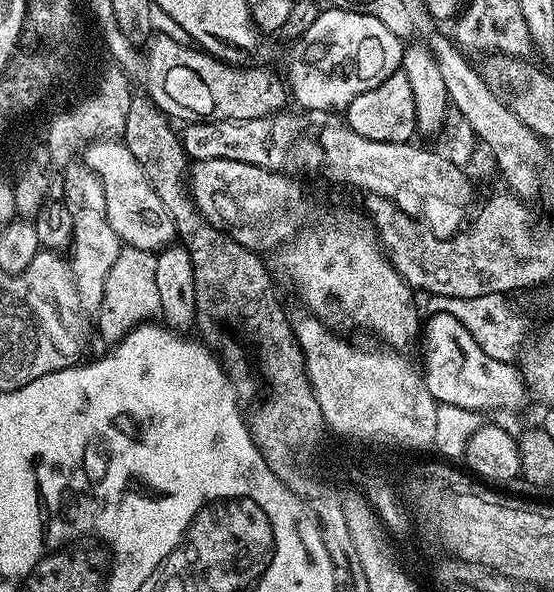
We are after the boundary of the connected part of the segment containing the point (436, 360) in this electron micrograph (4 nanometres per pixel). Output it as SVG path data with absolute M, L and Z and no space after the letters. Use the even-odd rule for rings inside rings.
M438 311L430 320L424 323L424 339L426 335L426 367L424 378L428 385L428 393L437 403L459 406L460 409L472 410L481 413L488 411L514 411L522 407L528 398L528 386L523 372L517 371L513 362L497 360L488 357L482 350L473 334L461 323L457 314L449 315L446 311Z

